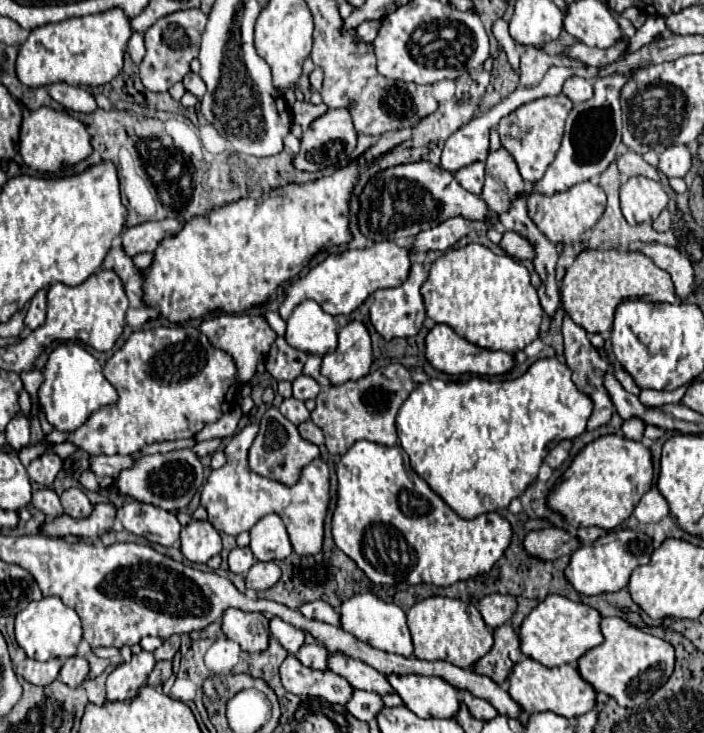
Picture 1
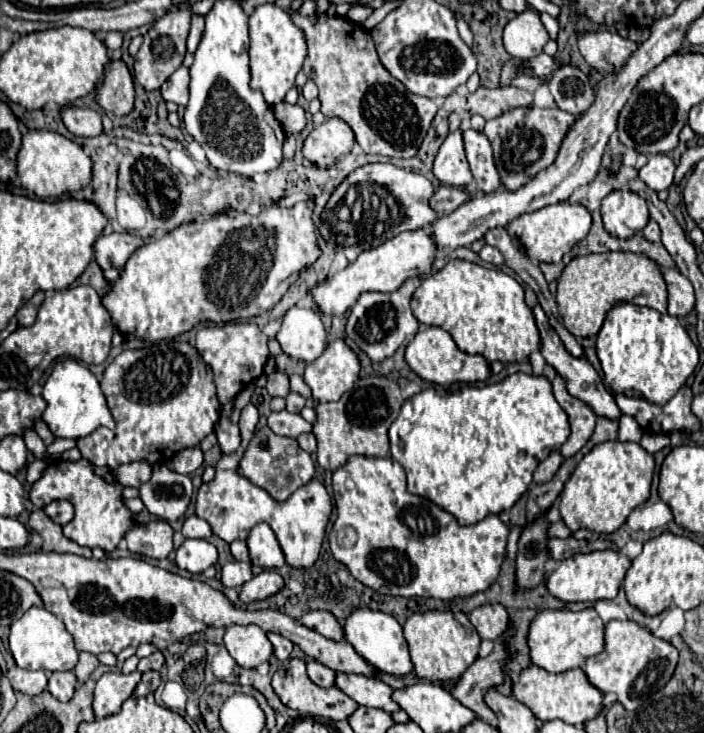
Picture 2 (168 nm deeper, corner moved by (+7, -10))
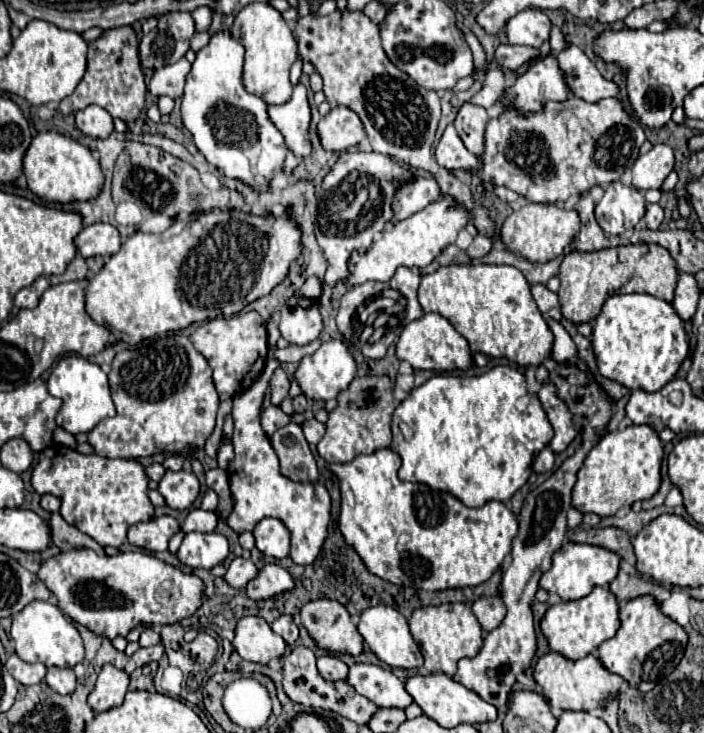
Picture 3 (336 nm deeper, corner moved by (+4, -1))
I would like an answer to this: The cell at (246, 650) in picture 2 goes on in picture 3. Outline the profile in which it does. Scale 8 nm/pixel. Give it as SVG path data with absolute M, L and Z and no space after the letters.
M246 616L238 622L232 646L244 660L256 664L268 664L272 658L280 658L286 650L286 642L258 616Z

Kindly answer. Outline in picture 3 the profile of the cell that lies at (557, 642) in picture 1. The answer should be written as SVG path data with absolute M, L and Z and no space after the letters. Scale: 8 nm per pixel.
M596 586L586 598L560 602L548 608L544 614L540 628L550 646L550 650L562 654L566 660L580 660L592 654L604 640L612 638L620 626L618 620L618 604L610 588Z

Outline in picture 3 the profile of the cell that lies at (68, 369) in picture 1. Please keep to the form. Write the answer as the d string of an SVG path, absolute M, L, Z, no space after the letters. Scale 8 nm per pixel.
M64 356L52 370L48 382L48 392L62 400L62 408L56 414L56 424L62 426L70 434L78 432L90 432L100 420L108 416L116 416L116 408L110 396L108 376L102 372L102 368L82 356Z

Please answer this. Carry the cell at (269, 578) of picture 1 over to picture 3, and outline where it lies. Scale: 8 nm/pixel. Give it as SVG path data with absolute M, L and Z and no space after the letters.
M266 564L258 572L258 576L248 582L246 592L248 592L248 598L252 600L264 600L264 598L272 598L292 588L294 588L294 580L282 566Z

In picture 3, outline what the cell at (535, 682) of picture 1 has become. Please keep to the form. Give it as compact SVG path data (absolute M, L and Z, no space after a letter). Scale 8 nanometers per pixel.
M548 652L536 662L534 680L540 686L540 694L554 710L584 710L584 712L604 706L612 696L618 694L618 688L624 682L620 676L608 672L600 664L600 660L592 654L572 662L556 652Z

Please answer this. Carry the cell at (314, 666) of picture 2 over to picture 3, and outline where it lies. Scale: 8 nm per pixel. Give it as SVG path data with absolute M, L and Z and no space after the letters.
M320 656L318 658L318 672L324 680L344 680L348 674L348 666L338 656Z

